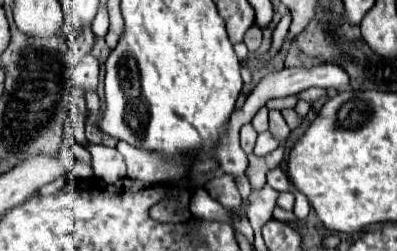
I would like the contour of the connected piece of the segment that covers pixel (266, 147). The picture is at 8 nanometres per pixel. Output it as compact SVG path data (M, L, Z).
M267 130L258 135L253 153L257 156L265 156L277 149L279 145L280 142Z

